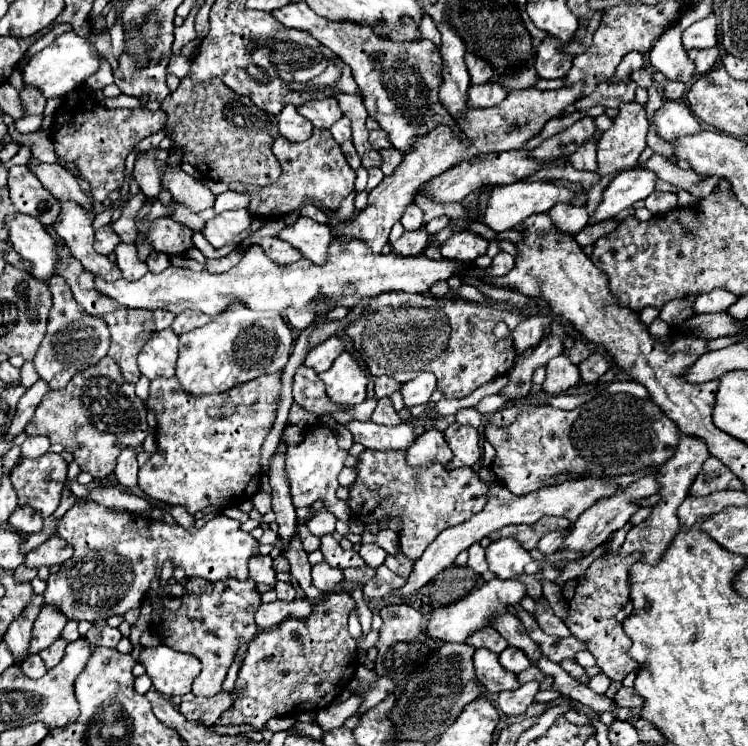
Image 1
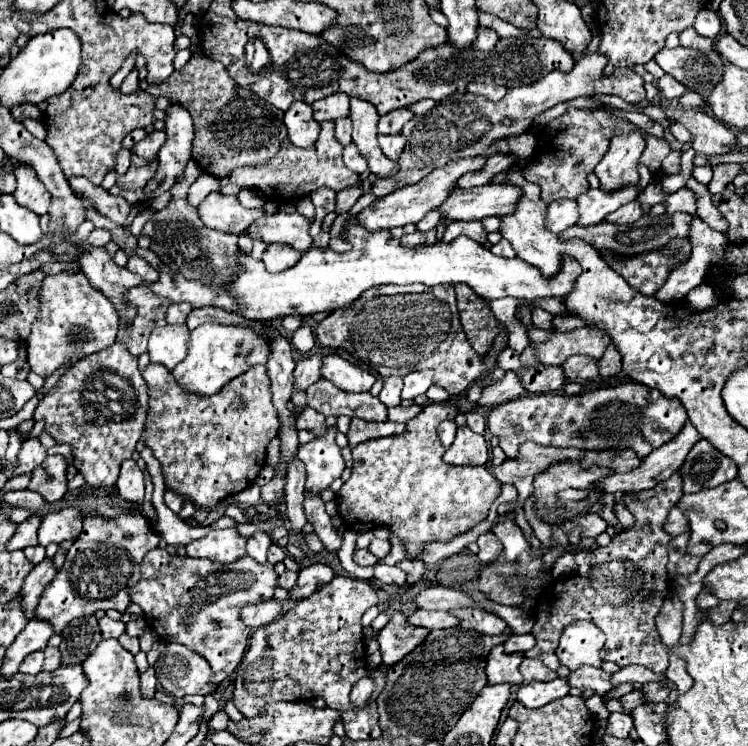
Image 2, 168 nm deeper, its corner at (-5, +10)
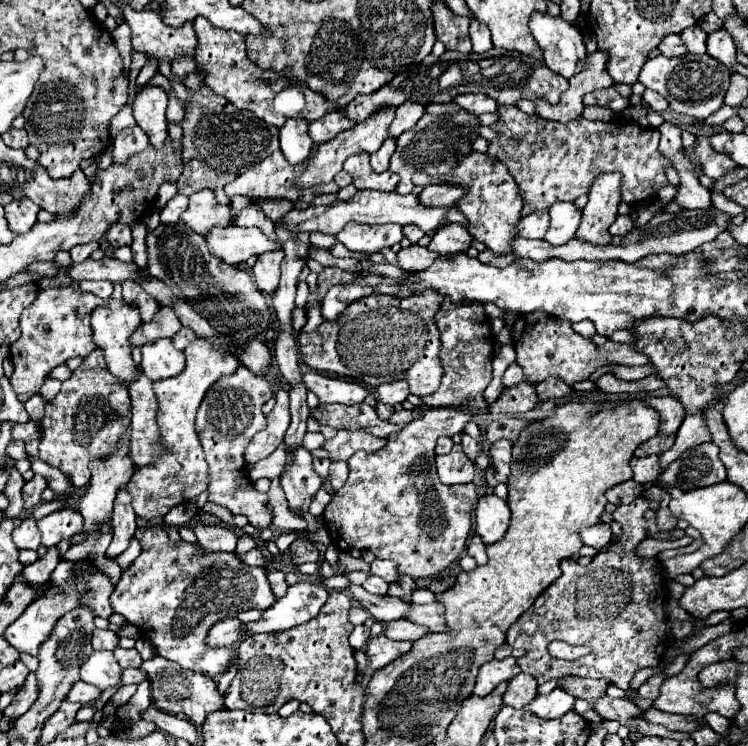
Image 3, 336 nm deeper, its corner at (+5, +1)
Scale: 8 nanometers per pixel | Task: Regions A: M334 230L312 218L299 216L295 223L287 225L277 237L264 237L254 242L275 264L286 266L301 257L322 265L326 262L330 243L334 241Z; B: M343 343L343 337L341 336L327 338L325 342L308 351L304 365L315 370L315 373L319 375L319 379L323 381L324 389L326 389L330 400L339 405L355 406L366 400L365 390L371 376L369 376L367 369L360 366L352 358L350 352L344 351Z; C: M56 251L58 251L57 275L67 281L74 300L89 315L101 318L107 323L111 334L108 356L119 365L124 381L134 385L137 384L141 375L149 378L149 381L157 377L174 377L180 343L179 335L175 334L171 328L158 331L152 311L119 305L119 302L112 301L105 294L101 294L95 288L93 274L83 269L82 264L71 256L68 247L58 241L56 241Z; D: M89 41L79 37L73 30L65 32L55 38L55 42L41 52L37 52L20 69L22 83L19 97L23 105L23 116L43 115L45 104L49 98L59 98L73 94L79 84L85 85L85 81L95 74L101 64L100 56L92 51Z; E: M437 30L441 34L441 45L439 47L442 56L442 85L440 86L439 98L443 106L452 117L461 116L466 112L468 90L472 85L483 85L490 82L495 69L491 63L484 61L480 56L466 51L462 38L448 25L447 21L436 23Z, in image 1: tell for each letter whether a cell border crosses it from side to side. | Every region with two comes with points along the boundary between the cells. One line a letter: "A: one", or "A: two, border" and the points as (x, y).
A: two, border (276, 237), (290, 243), (302, 256)
B: two, border (343, 350), (327, 369), (318, 374)
C: two, border (157, 330), (138, 351), (137, 367), (141, 374)
D: two, border (21, 88), (33, 87), (46, 99)
E: two, border (466, 51), (463, 59), (471, 85)

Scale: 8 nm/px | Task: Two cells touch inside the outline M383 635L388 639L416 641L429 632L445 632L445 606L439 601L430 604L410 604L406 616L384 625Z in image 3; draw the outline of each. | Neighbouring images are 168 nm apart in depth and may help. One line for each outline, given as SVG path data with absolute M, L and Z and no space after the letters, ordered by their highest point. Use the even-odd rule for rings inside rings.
M439 601L430 604L410 604L406 616L403 617L414 624L425 626L429 632L445 632L445 606Z
M398 619L397 621L390 621L384 625L383 635L388 639L400 641L416 641L422 635L429 633L429 629L425 626L414 624L407 619Z

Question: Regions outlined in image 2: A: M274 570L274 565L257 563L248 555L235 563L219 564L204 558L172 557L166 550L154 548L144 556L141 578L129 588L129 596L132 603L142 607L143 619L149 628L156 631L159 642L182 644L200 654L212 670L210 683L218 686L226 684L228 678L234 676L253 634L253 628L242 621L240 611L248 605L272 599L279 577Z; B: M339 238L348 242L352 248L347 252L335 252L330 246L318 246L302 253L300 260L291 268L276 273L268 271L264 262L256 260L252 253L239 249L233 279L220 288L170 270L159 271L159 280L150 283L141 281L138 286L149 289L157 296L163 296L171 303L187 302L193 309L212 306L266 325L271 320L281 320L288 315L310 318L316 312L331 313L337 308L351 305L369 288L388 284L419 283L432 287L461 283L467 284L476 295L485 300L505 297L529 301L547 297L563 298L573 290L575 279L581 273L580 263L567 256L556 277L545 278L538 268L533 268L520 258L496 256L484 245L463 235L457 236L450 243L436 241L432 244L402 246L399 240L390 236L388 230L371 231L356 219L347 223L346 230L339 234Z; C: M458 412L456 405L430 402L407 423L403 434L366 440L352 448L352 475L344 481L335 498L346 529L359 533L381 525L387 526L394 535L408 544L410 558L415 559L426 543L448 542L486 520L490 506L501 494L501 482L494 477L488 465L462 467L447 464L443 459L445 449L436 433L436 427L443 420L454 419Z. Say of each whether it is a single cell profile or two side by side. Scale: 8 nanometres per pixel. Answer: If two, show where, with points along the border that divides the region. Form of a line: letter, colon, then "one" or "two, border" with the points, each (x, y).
A: one
B: one
C: one

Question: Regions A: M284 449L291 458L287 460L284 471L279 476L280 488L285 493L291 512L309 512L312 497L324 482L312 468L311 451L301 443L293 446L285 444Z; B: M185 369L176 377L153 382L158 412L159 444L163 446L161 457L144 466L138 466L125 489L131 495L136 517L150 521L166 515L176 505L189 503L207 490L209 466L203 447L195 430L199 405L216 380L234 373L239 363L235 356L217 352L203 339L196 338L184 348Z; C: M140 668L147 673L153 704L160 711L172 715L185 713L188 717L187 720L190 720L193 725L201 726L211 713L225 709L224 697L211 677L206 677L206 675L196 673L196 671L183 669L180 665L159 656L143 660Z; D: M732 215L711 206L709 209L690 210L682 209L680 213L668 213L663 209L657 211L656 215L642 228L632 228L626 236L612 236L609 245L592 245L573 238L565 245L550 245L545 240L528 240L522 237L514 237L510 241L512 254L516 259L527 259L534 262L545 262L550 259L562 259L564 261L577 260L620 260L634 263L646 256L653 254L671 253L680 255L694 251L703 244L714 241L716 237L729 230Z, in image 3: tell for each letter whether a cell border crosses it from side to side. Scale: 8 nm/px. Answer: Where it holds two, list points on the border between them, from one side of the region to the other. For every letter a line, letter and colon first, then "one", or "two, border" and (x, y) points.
A: one
B: one
C: one
D: one

